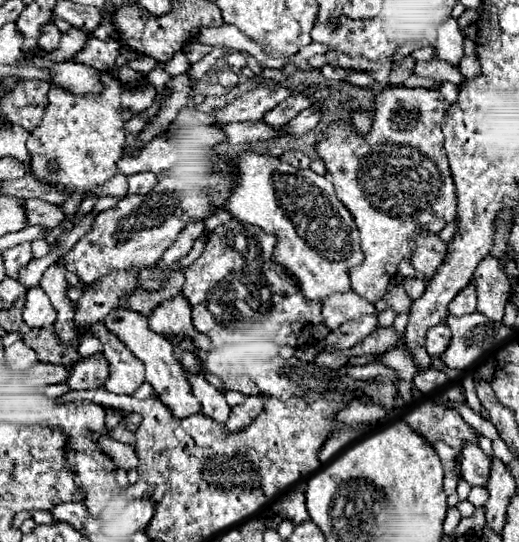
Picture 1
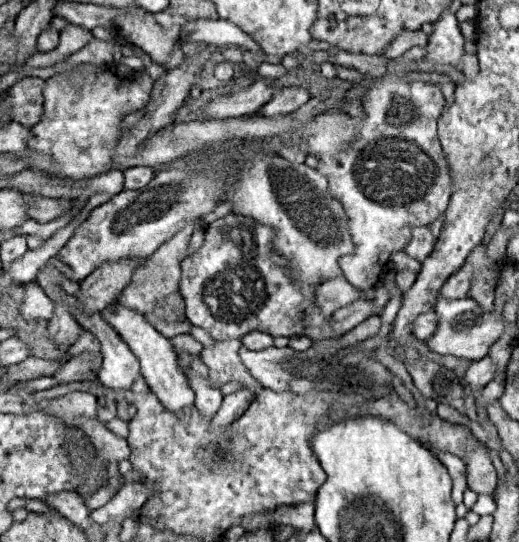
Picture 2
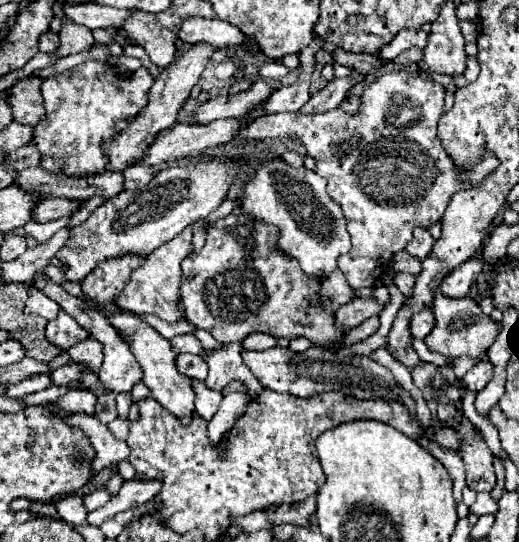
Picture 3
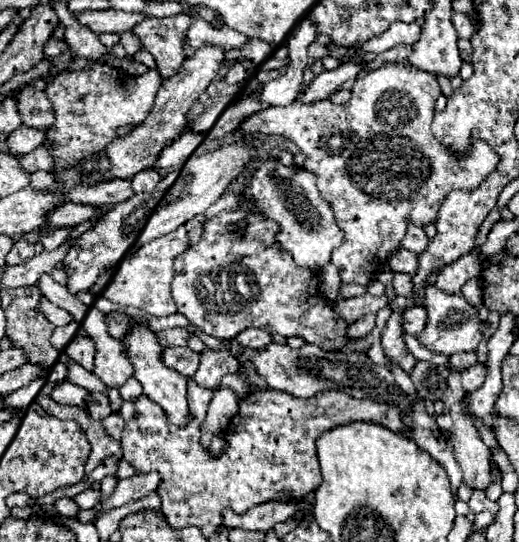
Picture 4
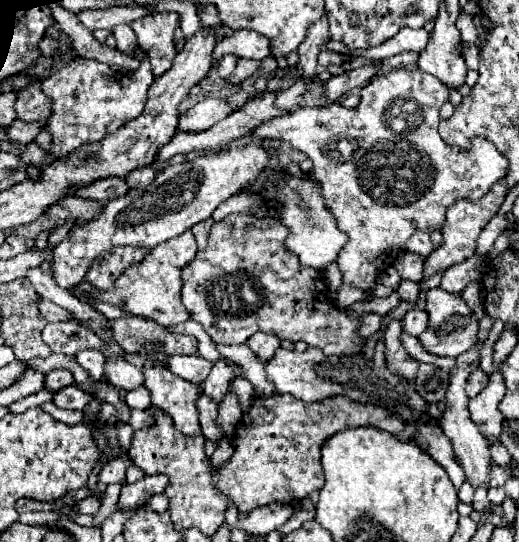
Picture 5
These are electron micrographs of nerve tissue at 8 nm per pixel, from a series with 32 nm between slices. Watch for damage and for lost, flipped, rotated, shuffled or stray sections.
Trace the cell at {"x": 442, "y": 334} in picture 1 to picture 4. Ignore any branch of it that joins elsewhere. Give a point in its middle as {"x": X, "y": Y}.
{"x": 415, "y": 318}

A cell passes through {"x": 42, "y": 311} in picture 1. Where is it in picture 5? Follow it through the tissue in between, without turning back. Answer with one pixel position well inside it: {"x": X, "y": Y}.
{"x": 54, "y": 314}

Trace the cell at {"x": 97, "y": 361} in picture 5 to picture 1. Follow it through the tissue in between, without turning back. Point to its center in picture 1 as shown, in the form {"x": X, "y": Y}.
{"x": 90, "y": 345}

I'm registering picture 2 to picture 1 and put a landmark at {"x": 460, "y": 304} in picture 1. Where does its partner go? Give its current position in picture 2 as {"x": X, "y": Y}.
{"x": 451, "y": 290}

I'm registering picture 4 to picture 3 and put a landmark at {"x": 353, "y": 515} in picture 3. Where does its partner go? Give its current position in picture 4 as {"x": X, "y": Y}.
{"x": 351, "y": 513}

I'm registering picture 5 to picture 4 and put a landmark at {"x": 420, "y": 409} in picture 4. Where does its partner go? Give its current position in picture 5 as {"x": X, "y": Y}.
{"x": 423, "y": 411}

